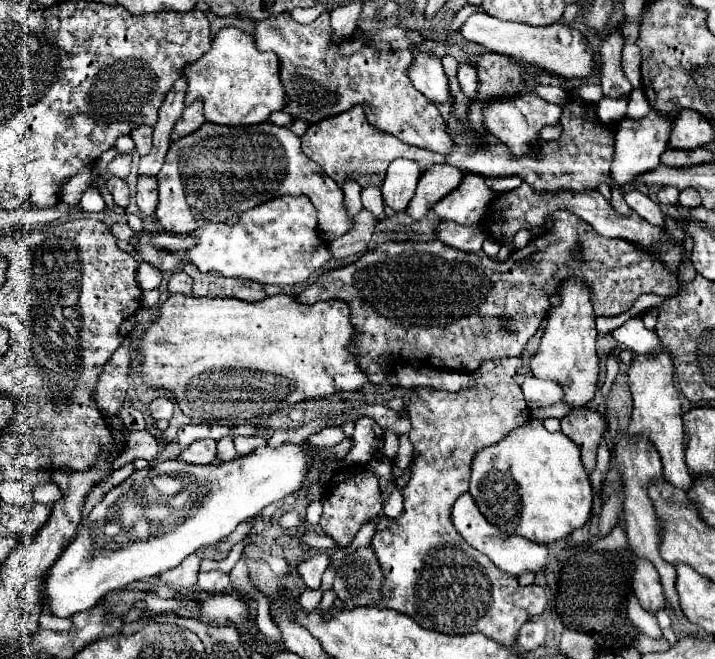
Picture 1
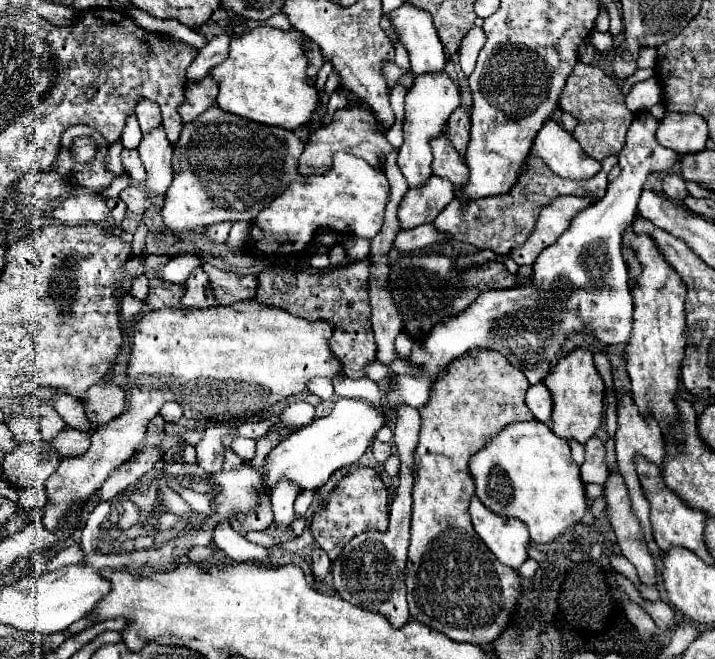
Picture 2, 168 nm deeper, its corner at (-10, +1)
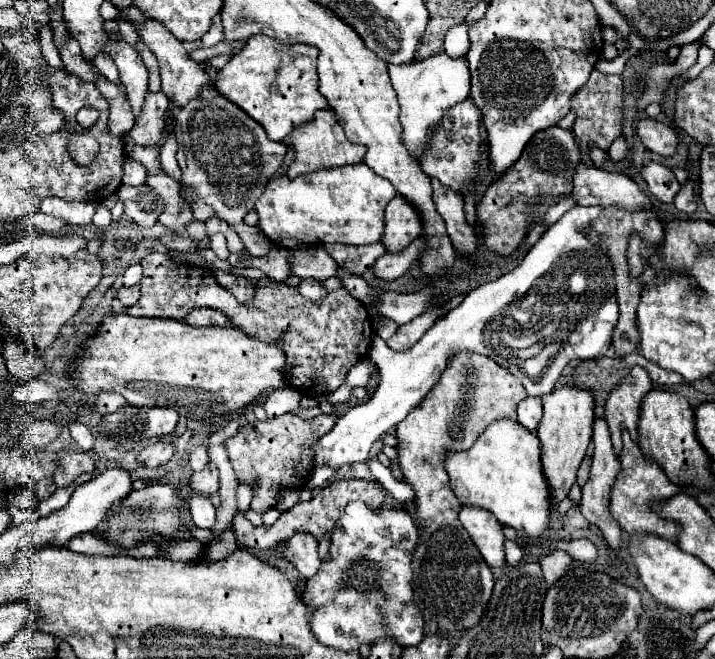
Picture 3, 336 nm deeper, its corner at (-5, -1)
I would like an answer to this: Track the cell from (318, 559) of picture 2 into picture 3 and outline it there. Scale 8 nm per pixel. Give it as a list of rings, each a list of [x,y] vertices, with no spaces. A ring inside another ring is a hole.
[[[294,534],[286,544],[280,544],[284,550],[284,556],[298,568],[302,578],[310,578],[318,572],[320,568],[320,558],[318,558],[318,542],[314,536],[306,534]]]

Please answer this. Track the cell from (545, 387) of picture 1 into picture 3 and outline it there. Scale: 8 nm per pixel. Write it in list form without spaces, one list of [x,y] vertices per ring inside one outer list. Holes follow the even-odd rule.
[[[524,398],[520,404],[518,404],[518,422],[528,428],[528,430],[536,430],[538,424],[540,424],[540,418],[542,418],[542,402],[540,398]]]

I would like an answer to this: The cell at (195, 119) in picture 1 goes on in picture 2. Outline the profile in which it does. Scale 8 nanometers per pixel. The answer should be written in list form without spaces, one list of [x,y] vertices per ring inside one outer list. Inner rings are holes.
[[[207,74],[207,78],[203,78],[203,82],[185,80],[183,88],[185,88],[185,100],[183,100],[183,106],[179,106],[179,114],[181,114],[183,122],[191,122],[199,114],[203,114],[209,106],[215,104],[219,86],[211,78],[211,74]]]

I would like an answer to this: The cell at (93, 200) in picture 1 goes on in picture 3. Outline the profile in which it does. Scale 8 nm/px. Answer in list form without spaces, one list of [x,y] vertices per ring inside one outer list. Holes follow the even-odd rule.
[[[126,158],[122,168],[122,184],[142,184],[144,178],[146,178],[144,166],[134,162],[132,158]]]

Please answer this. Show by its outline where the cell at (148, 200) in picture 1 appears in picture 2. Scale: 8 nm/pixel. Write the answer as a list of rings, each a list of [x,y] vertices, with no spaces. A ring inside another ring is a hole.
[[[163,126],[151,130],[151,134],[143,134],[139,144],[139,156],[147,170],[145,188],[151,194],[163,194],[171,186],[173,168],[171,168],[171,144],[167,142]]]

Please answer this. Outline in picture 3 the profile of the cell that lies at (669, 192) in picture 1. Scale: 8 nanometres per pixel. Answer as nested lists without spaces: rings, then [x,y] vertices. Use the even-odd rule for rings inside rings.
[[[650,162],[642,168],[640,174],[648,182],[650,192],[664,204],[670,204],[674,200],[674,196],[678,194],[678,190],[680,190],[680,184],[678,184],[674,172],[668,170],[666,166],[662,166],[662,164]]]

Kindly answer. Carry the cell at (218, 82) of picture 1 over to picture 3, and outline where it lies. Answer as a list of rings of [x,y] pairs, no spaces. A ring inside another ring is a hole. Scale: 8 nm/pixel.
[[[258,34],[216,72],[214,86],[226,100],[262,124],[270,140],[284,140],[294,128],[310,122],[316,110],[328,108],[326,98],[322,98],[318,90],[316,56],[318,50],[314,46],[282,44]]]

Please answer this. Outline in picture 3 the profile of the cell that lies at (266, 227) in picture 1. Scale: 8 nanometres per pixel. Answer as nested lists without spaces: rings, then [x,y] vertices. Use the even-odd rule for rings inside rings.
[[[364,162],[340,168],[322,168],[318,172],[300,174],[290,180],[288,176],[274,178],[266,192],[256,204],[258,228],[280,248],[294,250],[298,244],[326,244],[326,242],[344,242],[344,244],[372,244],[382,240],[384,232],[384,208],[396,196],[396,188],[382,176],[374,174]]]

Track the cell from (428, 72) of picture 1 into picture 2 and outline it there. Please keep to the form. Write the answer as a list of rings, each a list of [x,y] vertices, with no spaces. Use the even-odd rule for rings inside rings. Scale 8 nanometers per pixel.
[[[403,2],[397,10],[391,12],[389,20],[397,32],[399,42],[409,52],[413,74],[439,72],[445,68],[447,60],[431,14],[413,6],[411,2]]]

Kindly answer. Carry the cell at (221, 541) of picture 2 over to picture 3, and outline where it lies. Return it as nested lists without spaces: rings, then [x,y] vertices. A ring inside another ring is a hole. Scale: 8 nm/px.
[[[200,494],[192,496],[188,500],[188,510],[192,514],[192,520],[196,524],[196,528],[208,528],[212,530],[216,524],[216,508],[212,506],[212,502]]]

